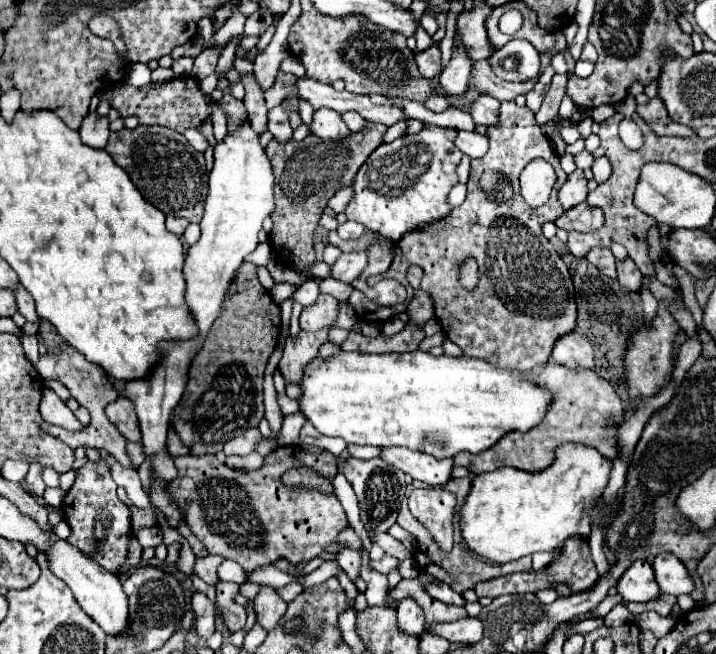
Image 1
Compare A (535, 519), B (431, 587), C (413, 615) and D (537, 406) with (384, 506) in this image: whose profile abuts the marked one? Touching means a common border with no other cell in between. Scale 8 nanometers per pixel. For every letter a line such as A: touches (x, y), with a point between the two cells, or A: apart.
A: apart
B: apart
C: apart
D: touches (392, 465)

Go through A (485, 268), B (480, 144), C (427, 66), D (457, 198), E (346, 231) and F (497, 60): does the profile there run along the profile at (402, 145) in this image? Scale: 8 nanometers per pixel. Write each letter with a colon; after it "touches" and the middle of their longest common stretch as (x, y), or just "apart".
A: touches (423, 224)
B: touches (456, 145)
C: apart
D: touches (447, 196)
E: touches (357, 222)
F: apart

